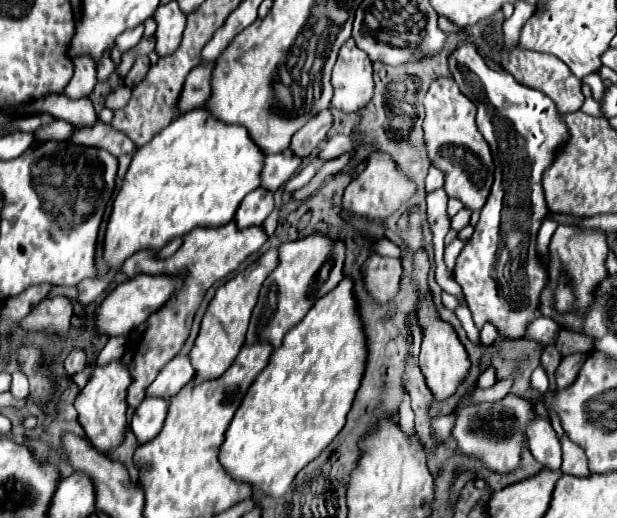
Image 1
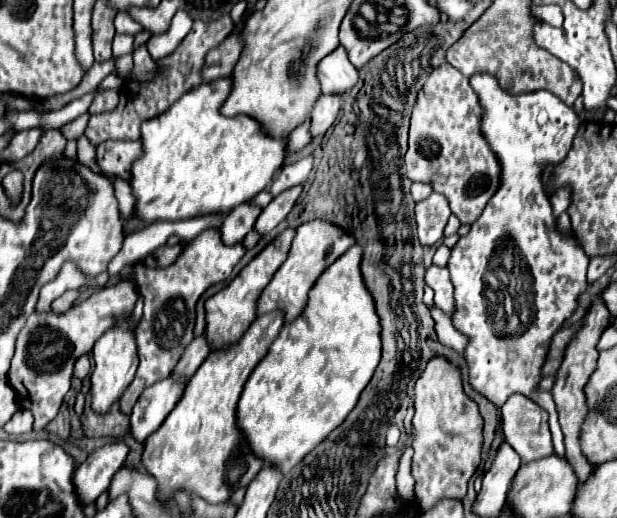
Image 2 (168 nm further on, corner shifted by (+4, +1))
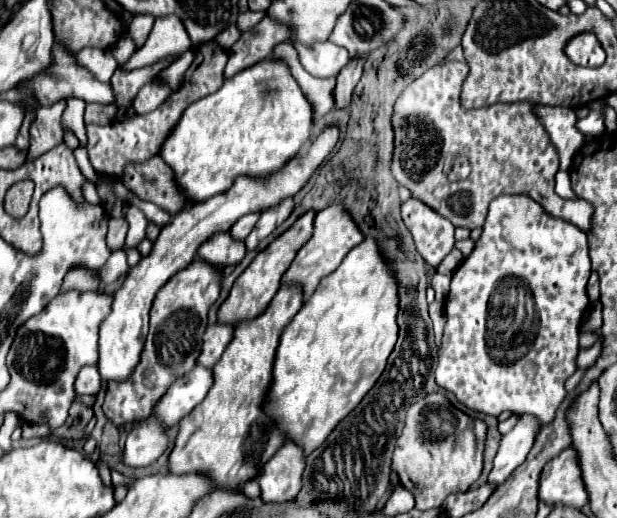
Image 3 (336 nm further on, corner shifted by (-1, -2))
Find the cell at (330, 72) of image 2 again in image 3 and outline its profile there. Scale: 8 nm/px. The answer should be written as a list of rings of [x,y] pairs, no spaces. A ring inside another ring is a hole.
[[[329,41],[315,45],[313,49],[307,49],[305,45],[295,45],[299,51],[301,65],[305,71],[309,71],[315,77],[327,79],[327,77],[337,77],[337,73],[349,63],[349,53],[347,49],[341,49],[339,45],[333,45]]]

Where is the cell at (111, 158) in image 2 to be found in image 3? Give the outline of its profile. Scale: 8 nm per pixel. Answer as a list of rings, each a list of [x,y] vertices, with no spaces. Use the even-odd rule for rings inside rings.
[[[157,155],[143,163],[129,163],[123,171],[123,185],[171,217],[183,209],[181,197],[177,197],[177,189],[173,189],[173,171]]]

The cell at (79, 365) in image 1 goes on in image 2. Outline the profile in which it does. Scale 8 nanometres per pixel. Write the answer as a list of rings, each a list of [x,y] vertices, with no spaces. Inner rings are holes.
[[[82,356],[82,358],[78,358],[76,364],[74,364],[74,378],[82,380],[82,378],[86,378],[88,374],[90,374],[90,358],[88,358],[88,356]]]

